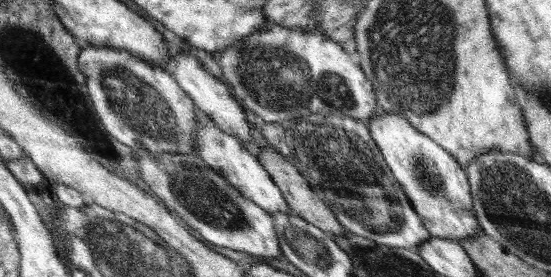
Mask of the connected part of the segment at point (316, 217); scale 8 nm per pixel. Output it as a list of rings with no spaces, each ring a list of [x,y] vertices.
[[[273,149],[261,150],[258,160],[265,168],[265,171],[271,175],[273,183],[281,190],[282,197],[288,203],[291,214],[306,219],[309,223],[312,223],[315,227],[318,227],[327,234],[344,234],[344,227],[338,222],[331,208],[327,207],[327,204],[323,203],[323,200],[318,195],[315,195],[315,192],[309,187],[305,177],[298,172],[298,169],[289,160],[284,158],[278,151],[273,151]]]

